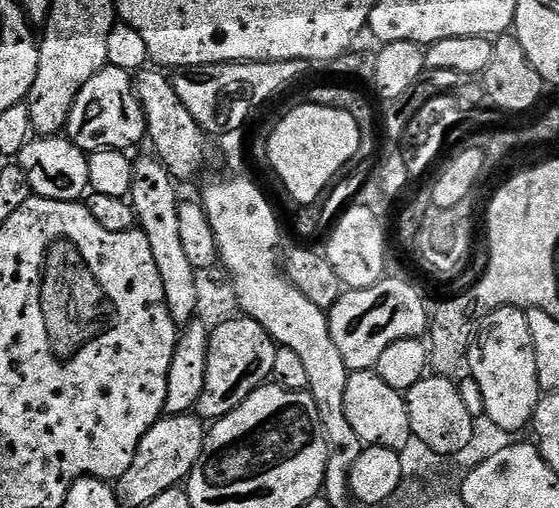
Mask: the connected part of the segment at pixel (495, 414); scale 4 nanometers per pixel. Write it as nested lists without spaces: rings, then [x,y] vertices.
[[[501,307],[482,319],[470,343],[468,375],[480,385],[485,418],[490,419],[492,426],[502,431],[522,431],[531,426],[543,390],[538,383],[536,349],[532,346],[532,332],[528,330],[528,317],[523,308]]]

